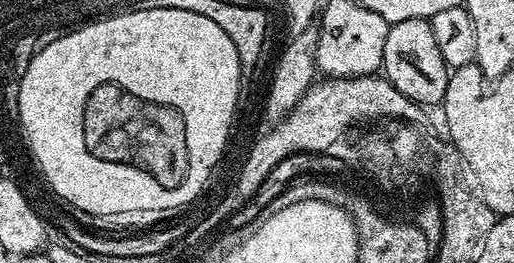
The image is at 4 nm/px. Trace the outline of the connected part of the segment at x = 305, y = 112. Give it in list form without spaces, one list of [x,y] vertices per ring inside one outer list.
[[[383,75],[328,77],[317,80],[309,86],[294,109],[281,121],[275,122],[265,137],[258,138],[253,143],[252,150],[247,150],[248,169],[243,169],[244,181],[241,182],[240,189],[256,193],[259,185],[270,175],[271,169],[293,154],[320,155],[331,150],[334,139],[349,132],[355,121],[380,117],[376,119],[399,119],[404,123],[420,123],[424,113],[425,110],[421,106],[406,99],[406,95],[402,95],[402,91],[398,91],[398,87],[391,85]]]

